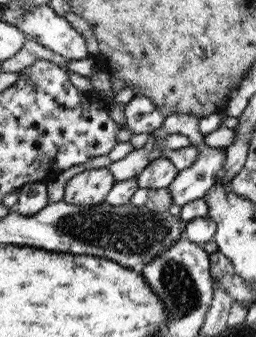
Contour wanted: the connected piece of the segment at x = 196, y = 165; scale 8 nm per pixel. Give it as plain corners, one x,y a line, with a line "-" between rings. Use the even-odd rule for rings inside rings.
203,141
195,147
198,148
196,160
190,167
178,171
167,186
172,204
176,206
181,207
187,202
203,198
226,160
225,148
210,148

